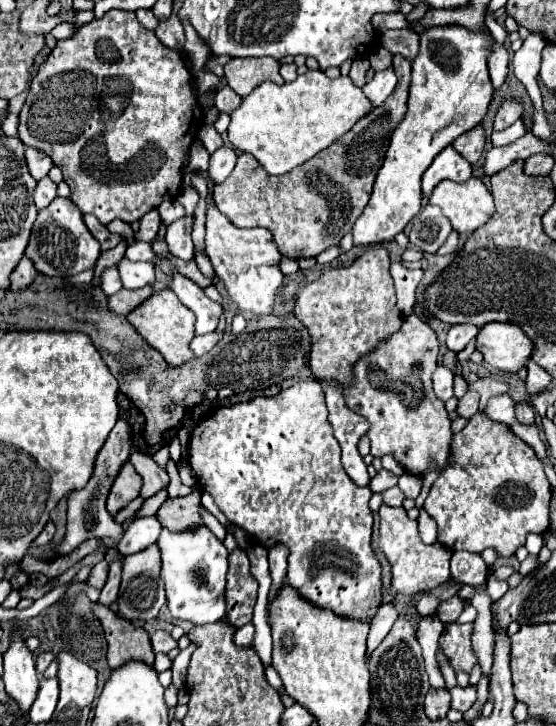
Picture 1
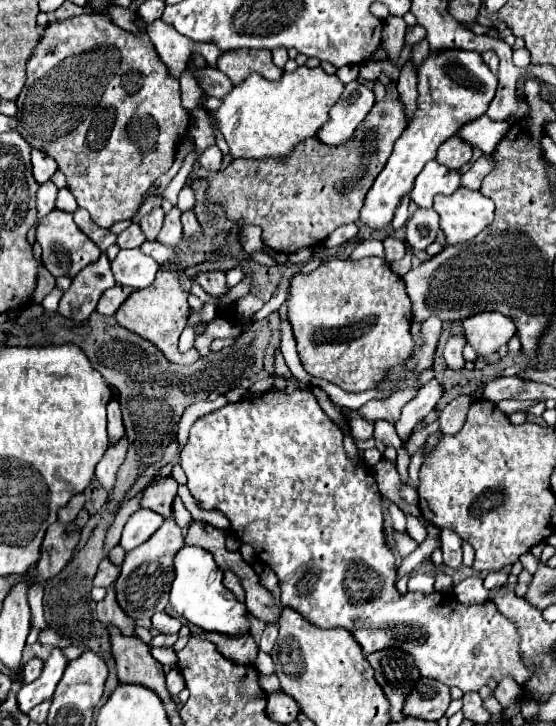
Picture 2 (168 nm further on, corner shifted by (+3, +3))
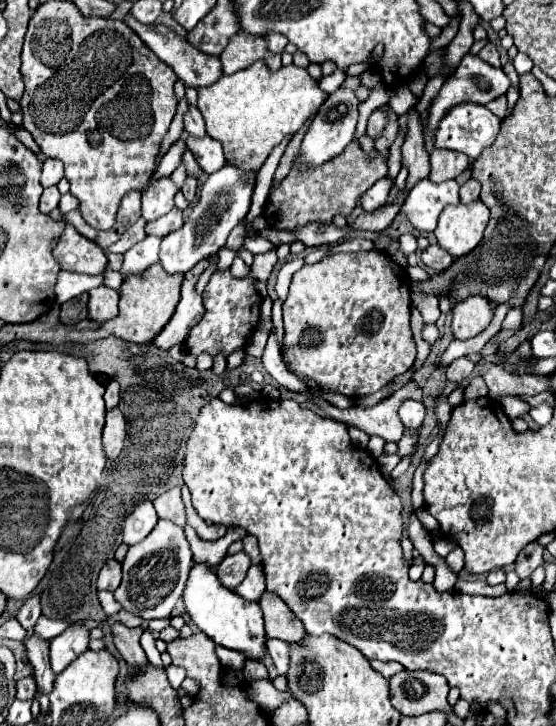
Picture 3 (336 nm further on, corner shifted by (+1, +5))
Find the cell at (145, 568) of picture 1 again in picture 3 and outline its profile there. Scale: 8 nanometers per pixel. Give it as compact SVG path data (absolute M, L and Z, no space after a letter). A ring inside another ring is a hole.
M160 519L154 533L130 547L122 561L122 583L114 591L118 603L130 611L140 615L142 619L168 619L176 601L182 597L188 573L192 569L192 551L186 541L184 529L174 525L172 521Z

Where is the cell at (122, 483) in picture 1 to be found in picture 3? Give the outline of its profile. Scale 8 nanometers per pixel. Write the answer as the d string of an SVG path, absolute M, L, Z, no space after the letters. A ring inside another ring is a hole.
M108 409L106 411L106 425L102 431L102 443L108 459L116 459L122 451L126 437L126 421L120 413L120 409Z

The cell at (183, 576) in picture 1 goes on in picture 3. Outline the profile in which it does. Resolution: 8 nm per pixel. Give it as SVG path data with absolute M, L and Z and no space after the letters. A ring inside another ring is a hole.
M194 565L184 589L184 603L192 617L192 621L198 625L200 631L204 631L216 645L228 647L232 651L244 653L248 659L262 661L266 655L266 631L264 631L264 619L260 603L252 603L242 599L240 595L232 593L230 589L222 587L216 573L210 569L210 565Z

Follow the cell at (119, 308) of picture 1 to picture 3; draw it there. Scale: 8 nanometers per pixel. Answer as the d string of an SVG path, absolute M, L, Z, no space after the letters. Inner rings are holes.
M104 285L88 291L90 299L88 299L88 317L96 323L104 323L110 321L118 315L118 299L120 293L114 289L108 289Z

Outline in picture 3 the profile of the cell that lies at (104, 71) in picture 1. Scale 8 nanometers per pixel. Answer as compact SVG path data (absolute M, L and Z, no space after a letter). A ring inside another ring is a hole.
M46 1L46 3L40 3L38 9L32 13L30 25L26 31L26 39L24 39L20 73L22 73L24 85L26 85L26 91L20 99L22 115L24 115L22 127L32 133L32 137L36 139L36 143L40 145L40 149L46 157L60 159L64 163L64 177L70 183L70 193L80 201L80 213L86 219L86 223L94 229L110 229L110 225L114 225L114 221L116 221L116 211L120 207L122 197L132 189L144 189L148 185L152 173L156 171L156 155L158 155L160 143L162 143L162 139L170 127L170 121L176 113L176 97L174 97L174 89L172 89L178 79L176 73L166 63L162 63L144 45L144 41L128 25L124 25L124 21L84 17L82 13L78 13L78 7L72 1Z

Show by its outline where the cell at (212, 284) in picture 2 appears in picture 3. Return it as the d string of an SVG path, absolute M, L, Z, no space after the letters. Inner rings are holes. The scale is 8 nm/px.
M216 271L202 297L204 297L204 317L190 329L186 341L184 341L184 351L190 353L192 357L198 357L200 353L208 353L212 355L212 359L222 353L224 357L228 357L230 353L234 353L240 347L246 347L250 343L250 337L256 331L256 325L260 321L260 305L262 305L262 297L260 293L254 289L256 279L252 277L252 273L248 277L232 277L232 273L226 271Z

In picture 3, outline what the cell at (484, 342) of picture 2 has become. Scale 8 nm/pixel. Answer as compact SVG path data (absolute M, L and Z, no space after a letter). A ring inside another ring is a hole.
M468 297L466 301L458 301L452 309L452 333L456 339L470 339L484 331L492 321L492 311L488 307L486 297Z

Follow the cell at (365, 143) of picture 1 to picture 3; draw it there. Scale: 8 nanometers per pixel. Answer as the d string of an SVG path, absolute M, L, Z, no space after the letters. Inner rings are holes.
M352 141L346 151L328 161L322 167L314 167L310 171L290 171L290 175L282 181L282 185L268 195L268 207L266 217L270 223L278 229L296 229L300 225L306 225L310 221L318 223L330 223L334 215L350 215L356 203L360 201L362 193L370 189L378 179L386 177L386 157L380 153L376 159L368 161L364 151L356 141ZM308 209L308 211L306 211Z

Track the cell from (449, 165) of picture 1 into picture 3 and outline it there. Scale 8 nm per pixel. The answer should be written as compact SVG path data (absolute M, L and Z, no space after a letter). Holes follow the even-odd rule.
M422 179L406 197L402 215L408 217L416 229L434 231L442 209L446 205L458 205L458 201L456 181L432 183L430 179Z

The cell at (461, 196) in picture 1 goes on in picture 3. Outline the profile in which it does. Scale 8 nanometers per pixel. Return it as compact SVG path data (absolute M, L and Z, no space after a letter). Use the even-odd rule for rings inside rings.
M474 201L470 205L448 205L434 231L438 245L454 259L464 257L482 241L488 219L490 211L482 201Z

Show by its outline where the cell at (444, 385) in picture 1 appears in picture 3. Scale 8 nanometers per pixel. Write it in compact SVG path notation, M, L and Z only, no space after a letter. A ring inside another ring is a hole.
M406 399L406 401L400 405L400 409L398 409L398 417L400 417L402 425L408 427L408 429L420 427L422 421L424 421L424 415L426 415L424 403L414 401L414 399Z

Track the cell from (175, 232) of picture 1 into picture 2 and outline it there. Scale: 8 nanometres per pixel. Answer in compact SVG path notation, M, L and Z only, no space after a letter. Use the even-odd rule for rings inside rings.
M172 207L172 211L164 219L164 227L158 235L160 243L168 243L170 247L178 247L182 241L182 223L180 223L180 209Z

